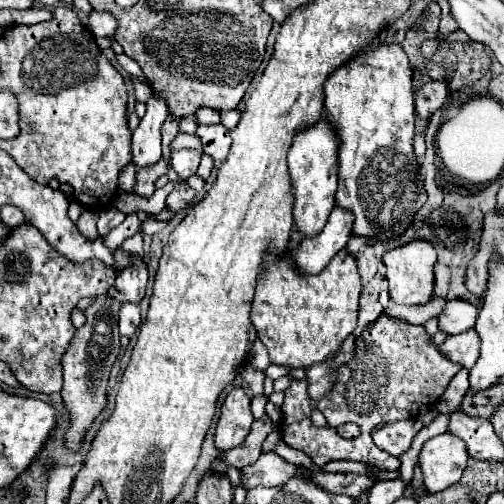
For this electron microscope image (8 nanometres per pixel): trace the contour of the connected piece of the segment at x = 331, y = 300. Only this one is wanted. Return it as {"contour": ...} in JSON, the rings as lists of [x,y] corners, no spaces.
{"contour":[[[290,248],[280,254],[266,252],[252,302],[250,320],[258,338],[268,348],[272,364],[308,368],[334,354],[354,334],[362,282],[356,258],[344,248],[316,276],[302,274],[292,260]]]}

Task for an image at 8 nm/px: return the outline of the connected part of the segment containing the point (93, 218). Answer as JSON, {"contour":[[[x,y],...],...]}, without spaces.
{"contour":[[[84,208],[82,210],[82,216],[78,218],[76,226],[78,231],[89,240],[95,240],[99,234],[97,230],[98,222],[98,210],[90,210],[90,208]]]}

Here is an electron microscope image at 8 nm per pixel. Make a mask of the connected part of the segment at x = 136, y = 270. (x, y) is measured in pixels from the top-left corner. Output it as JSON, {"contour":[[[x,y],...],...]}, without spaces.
{"contour":[[[130,254],[130,264],[116,276],[108,296],[118,302],[140,302],[146,292],[148,266],[138,254]]]}

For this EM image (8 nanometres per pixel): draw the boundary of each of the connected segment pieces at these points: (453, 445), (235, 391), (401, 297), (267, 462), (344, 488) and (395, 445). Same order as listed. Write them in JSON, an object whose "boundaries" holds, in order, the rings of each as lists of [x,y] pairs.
{"boundaries":[[[[450,432],[430,438],[420,452],[424,486],[430,494],[456,484],[466,468],[466,444]]],[[[242,386],[232,388],[220,406],[220,420],[218,420],[216,438],[214,438],[216,448],[220,452],[226,452],[242,444],[252,422],[254,422],[254,416],[250,410],[248,390]]],[[[414,240],[408,242],[396,250],[390,250],[384,254],[384,266],[388,270],[386,278],[390,282],[390,298],[396,304],[426,304],[432,296],[432,284],[434,284],[434,268],[436,264],[436,250],[426,240]]],[[[274,450],[262,452],[258,462],[246,466],[240,472],[240,486],[250,492],[256,486],[282,486],[290,474],[296,472],[296,466],[288,464],[284,458],[278,458]]],[[[306,472],[314,478],[316,484],[320,484],[326,490],[332,490],[334,494],[348,494],[352,498],[358,498],[360,492],[366,488],[372,488],[372,476],[370,474],[324,474],[324,472]]],[[[418,418],[386,424],[384,428],[374,432],[374,442],[378,448],[382,448],[394,456],[400,456],[402,452],[406,452],[410,448],[410,442],[420,428],[422,428],[422,422]]]]}

